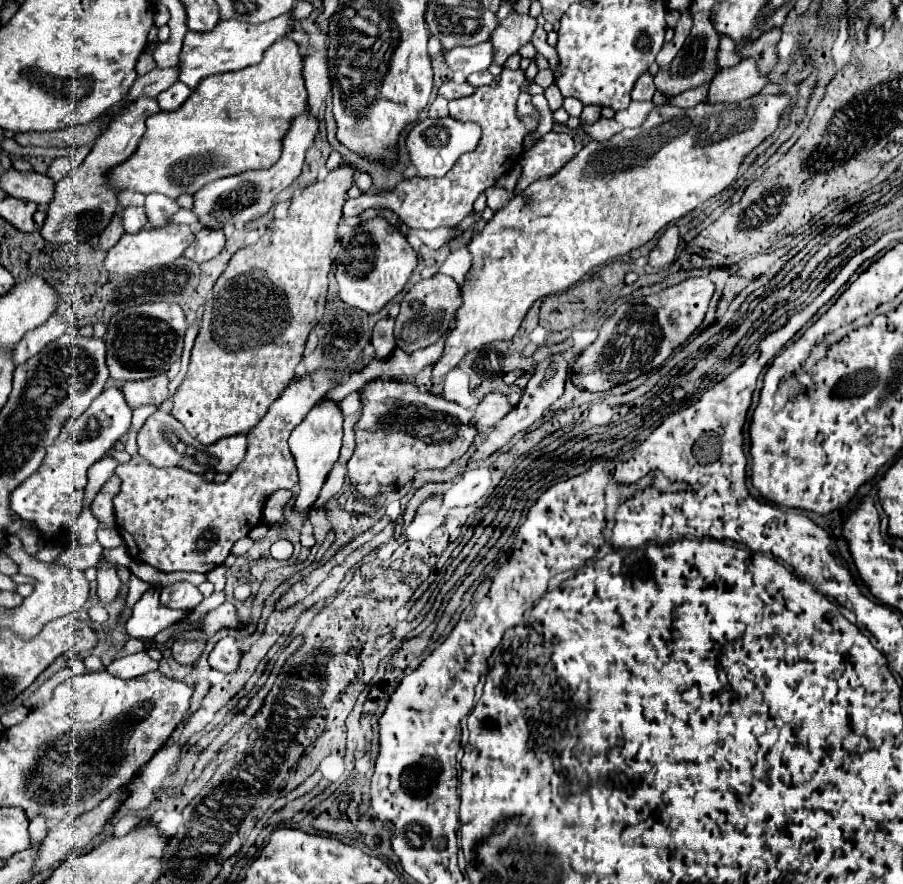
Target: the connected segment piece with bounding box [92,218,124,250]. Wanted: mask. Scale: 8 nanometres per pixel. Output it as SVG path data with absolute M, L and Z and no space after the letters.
M112 218L108 228L92 242L92 248L94 250L110 250L120 240L122 234L124 234L124 228L120 224L120 218Z

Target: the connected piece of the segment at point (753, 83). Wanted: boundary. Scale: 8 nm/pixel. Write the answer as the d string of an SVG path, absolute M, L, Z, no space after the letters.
M742 58L734 68L722 70L710 84L708 102L736 102L758 94L768 84L768 74L756 68L756 62Z

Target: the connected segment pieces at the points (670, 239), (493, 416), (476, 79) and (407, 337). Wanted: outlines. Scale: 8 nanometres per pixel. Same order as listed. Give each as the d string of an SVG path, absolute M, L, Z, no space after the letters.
M676 226L668 228L668 230L664 232L664 236L658 240L656 248L648 254L648 264L650 264L652 268L666 268L666 266L670 266L670 264L674 262L674 258L676 258L678 240L680 240L678 228L676 228Z
M492 392L492 394L484 396L484 400L476 408L476 426L480 428L480 432L486 432L498 420L502 420L512 408L514 408L514 404L508 402L508 396L500 394L500 392Z
M484 70L484 72L476 72L476 74L470 74L468 76L468 84L472 84L472 86L486 86L486 84L492 84L492 80L494 80L494 76L488 72L488 70Z
M436 274L428 280L420 280L418 284L414 284L402 298L400 314L396 316L396 328L394 328L396 348L402 348L404 352L412 354L420 348L438 342L448 330L448 324L454 318L460 304L462 304L460 286L446 274Z

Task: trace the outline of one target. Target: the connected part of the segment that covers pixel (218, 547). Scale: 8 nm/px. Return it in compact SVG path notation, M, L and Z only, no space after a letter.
M316 372L316 376L308 376L308 380L294 380L282 392L282 396L268 408L264 418L248 432L248 452L244 462L230 474L224 484L208 482L204 474L192 474L184 468L156 468L146 462L142 456L132 456L126 464L118 464L116 474L122 478L120 492L114 496L114 512L116 526L122 536L126 548L136 562L144 562L154 566L158 572L210 572L216 566L224 564L236 540L248 536L248 532L260 524L262 508L266 498L276 490L294 490L298 484L294 456L288 448L288 438L292 430L304 420L310 408L322 400L322 396L336 386L336 378L342 378L340 372Z

